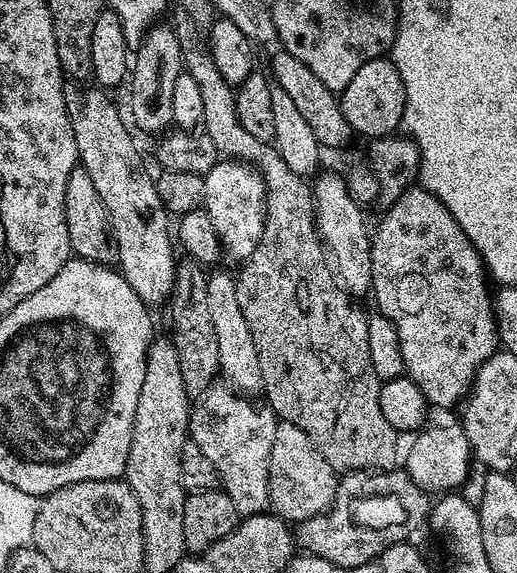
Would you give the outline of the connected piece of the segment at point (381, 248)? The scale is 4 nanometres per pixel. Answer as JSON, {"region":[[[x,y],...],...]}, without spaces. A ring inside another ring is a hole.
{"region":[[[421,185],[405,191],[391,207],[385,208],[383,215],[386,216],[379,221],[378,228],[373,228],[370,237],[372,299],[378,302],[381,315],[396,325],[405,374],[420,385],[427,404],[434,406],[435,403],[438,407],[461,404],[474,386],[477,372],[500,347],[486,264],[472,241],[468,241],[464,229],[460,229],[456,217]]]}

